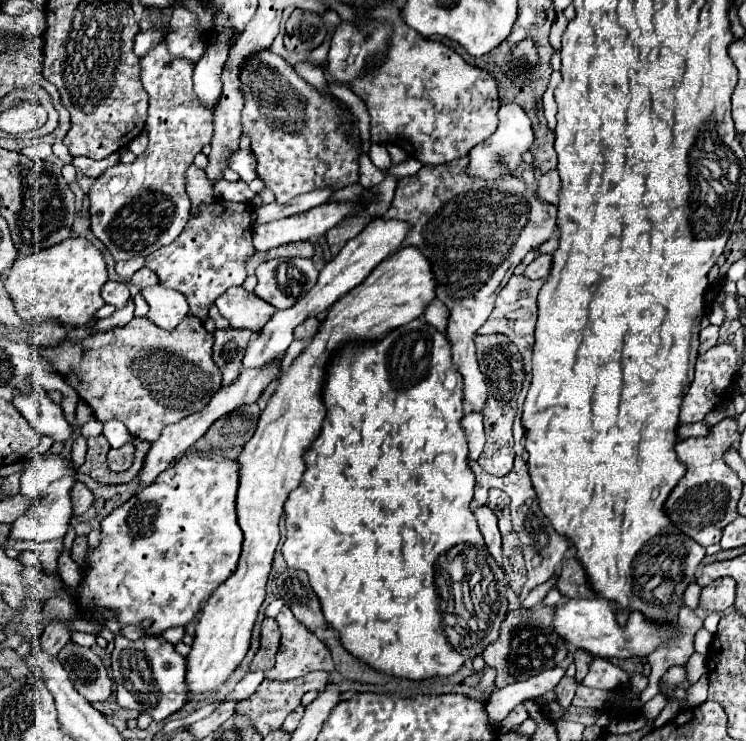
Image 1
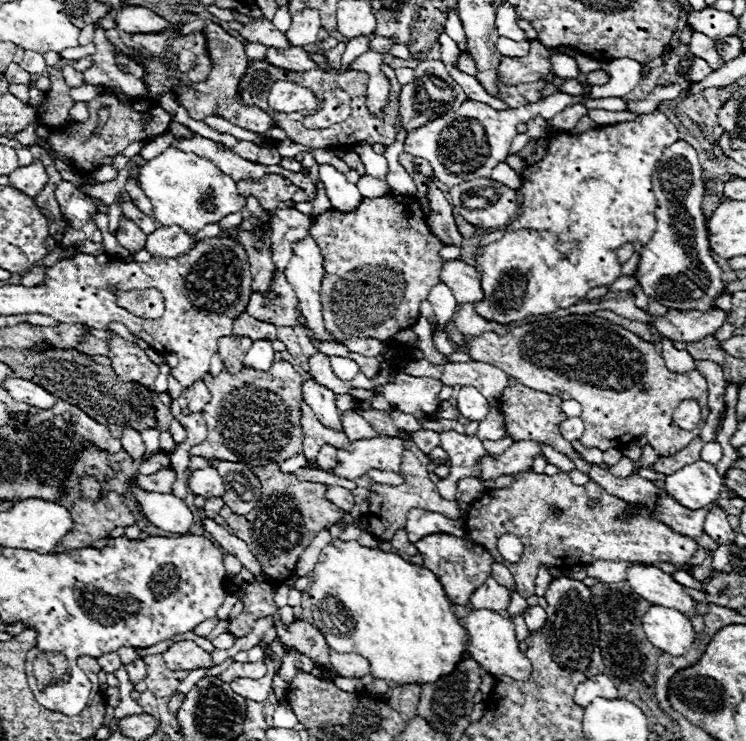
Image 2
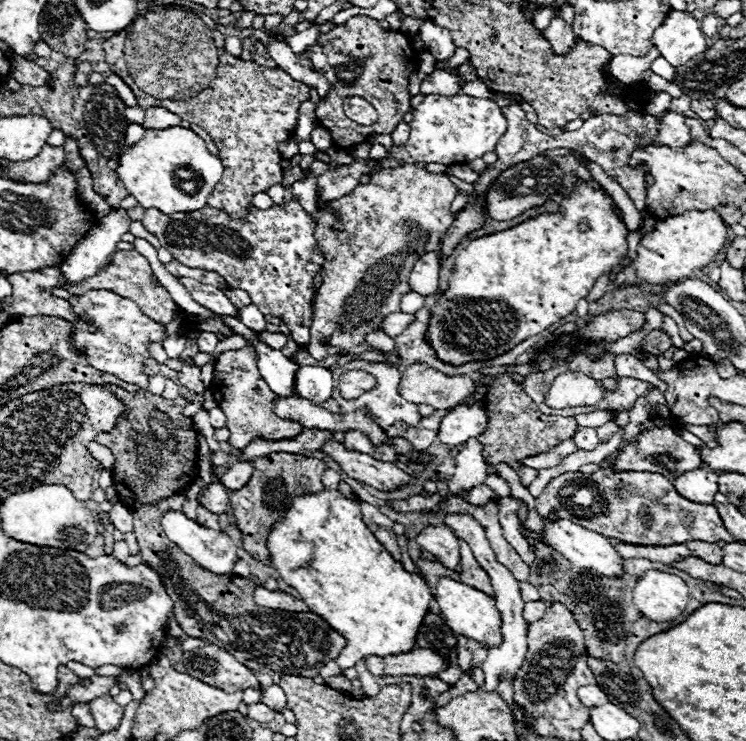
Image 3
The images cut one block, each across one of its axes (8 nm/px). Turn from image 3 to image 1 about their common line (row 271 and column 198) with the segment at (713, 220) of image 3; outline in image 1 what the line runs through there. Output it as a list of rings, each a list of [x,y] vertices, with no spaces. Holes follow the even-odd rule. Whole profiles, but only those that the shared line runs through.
[[[416,246],[400,248],[396,254],[380,262],[360,286],[334,302],[314,340],[292,362],[288,374],[280,380],[274,396],[260,414],[256,434],[238,458],[240,486],[236,510],[238,524],[244,532],[244,544],[236,572],[212,592],[196,624],[194,644],[186,656],[186,686],[190,700],[216,692],[224,686],[250,648],[252,628],[266,596],[272,556],[280,542],[278,522],[284,514],[284,502],[302,480],[306,468],[302,454],[318,436],[322,418],[326,416],[320,400],[320,388],[330,354],[338,350],[346,338],[382,338],[382,334],[388,334],[394,326],[420,318],[434,298],[436,278],[428,258]]]

